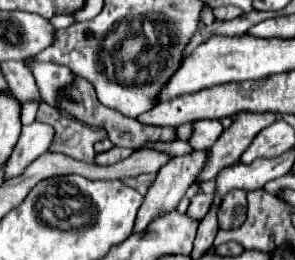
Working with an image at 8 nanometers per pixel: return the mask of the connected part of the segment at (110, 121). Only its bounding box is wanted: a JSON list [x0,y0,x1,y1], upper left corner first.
[60,78,176,148]

